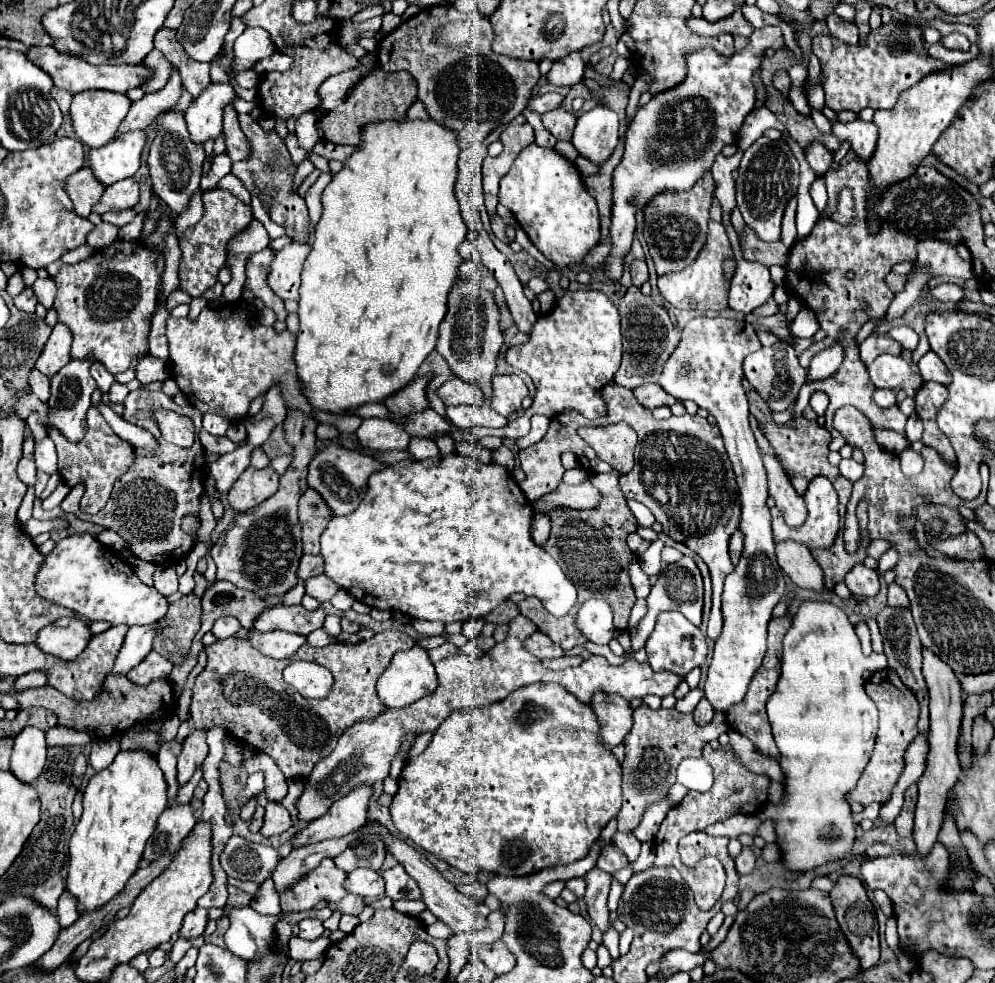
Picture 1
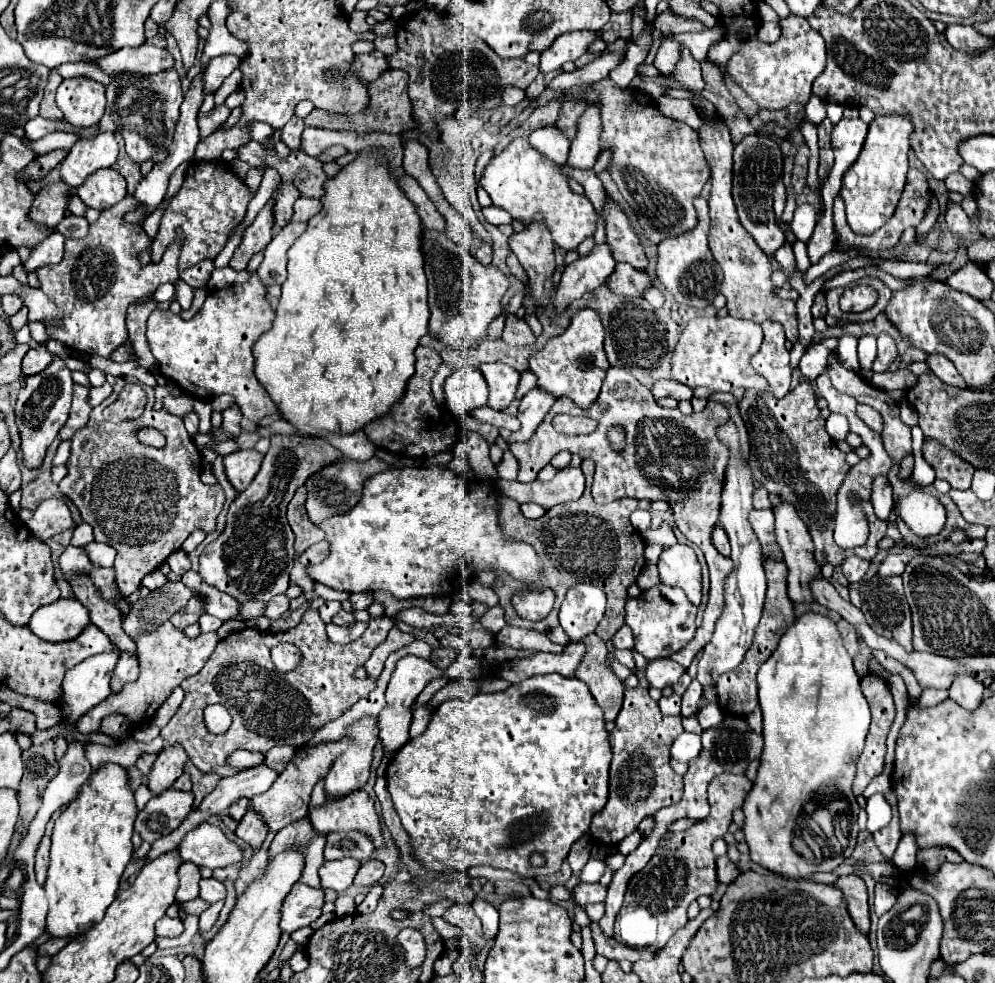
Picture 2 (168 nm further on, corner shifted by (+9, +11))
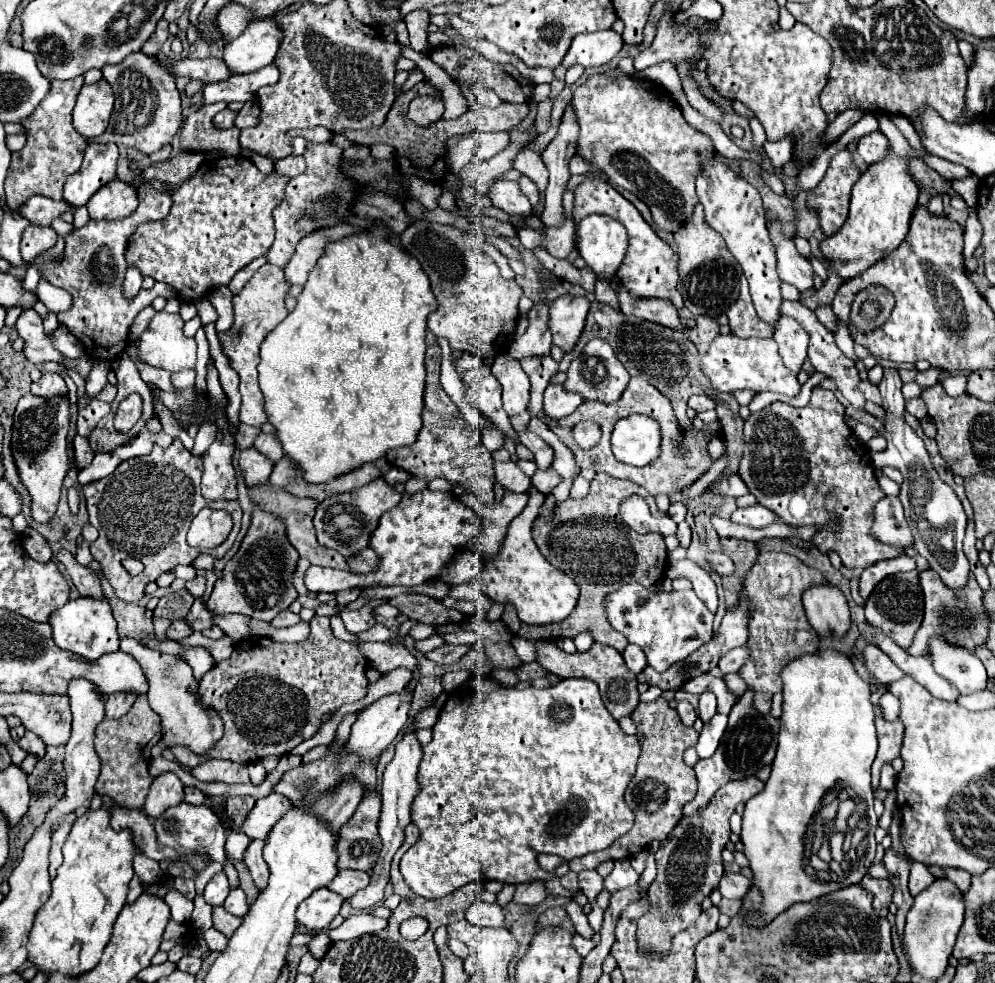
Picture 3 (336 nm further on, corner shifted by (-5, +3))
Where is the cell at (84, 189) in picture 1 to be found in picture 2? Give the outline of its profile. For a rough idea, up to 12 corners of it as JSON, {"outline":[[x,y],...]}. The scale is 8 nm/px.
{"outline":[[70,186],[40,190],[30,220],[52,232],[64,218]]}

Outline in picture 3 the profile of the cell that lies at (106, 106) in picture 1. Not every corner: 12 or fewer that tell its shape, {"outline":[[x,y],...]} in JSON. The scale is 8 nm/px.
{"outline":[[106,80],[82,86],[72,112],[86,140],[110,122],[114,96]]}

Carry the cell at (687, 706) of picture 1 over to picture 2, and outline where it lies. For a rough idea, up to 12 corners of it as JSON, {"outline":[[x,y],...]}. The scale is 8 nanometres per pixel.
{"outline":[[662,696],[660,710],[668,716],[680,714],[680,696]]}

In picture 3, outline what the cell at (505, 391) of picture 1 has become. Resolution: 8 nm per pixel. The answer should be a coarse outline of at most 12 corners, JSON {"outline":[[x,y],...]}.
{"outline":[[506,352],[498,354],[492,374],[502,384],[508,416],[528,408],[530,380]]}

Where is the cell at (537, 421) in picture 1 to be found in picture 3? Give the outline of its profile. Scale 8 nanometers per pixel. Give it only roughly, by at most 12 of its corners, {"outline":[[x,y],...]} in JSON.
{"outline":[[548,384],[544,414],[552,420],[570,416],[582,396]]}

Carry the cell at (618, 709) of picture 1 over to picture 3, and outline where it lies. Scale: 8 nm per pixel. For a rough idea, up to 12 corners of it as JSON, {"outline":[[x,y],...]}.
{"outline":[[536,642],[536,662],[598,684],[608,712],[630,716],[640,694],[620,652],[594,642],[566,654]]}

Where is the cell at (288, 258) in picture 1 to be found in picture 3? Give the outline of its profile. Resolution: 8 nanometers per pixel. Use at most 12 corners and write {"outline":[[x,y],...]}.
{"outline":[[348,224],[318,228],[298,242],[284,266],[290,284],[304,284],[332,240],[358,232]]}

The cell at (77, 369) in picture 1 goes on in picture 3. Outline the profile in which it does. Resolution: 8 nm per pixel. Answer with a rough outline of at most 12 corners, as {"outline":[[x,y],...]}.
{"outline":[[26,394],[12,450],[38,522],[68,472],[66,394]]}

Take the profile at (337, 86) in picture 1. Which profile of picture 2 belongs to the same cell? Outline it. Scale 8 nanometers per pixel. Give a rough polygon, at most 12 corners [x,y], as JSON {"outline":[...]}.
{"outline":[[380,50],[358,54],[354,70],[364,82],[374,82],[388,70]]}

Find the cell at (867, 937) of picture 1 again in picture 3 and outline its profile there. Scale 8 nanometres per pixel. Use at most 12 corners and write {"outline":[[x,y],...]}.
{"outline":[[864,876],[860,886],[872,894],[876,916],[886,918],[892,884]]}

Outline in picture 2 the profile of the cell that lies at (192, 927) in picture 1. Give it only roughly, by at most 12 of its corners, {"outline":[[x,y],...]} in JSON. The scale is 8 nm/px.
{"outline":[[202,898],[182,904],[186,914],[200,916],[210,908]]}

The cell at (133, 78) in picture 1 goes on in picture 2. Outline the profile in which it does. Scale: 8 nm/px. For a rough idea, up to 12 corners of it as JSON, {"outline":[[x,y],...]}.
{"outline":[[144,42],[98,60],[106,74],[174,68],[166,48]]}

